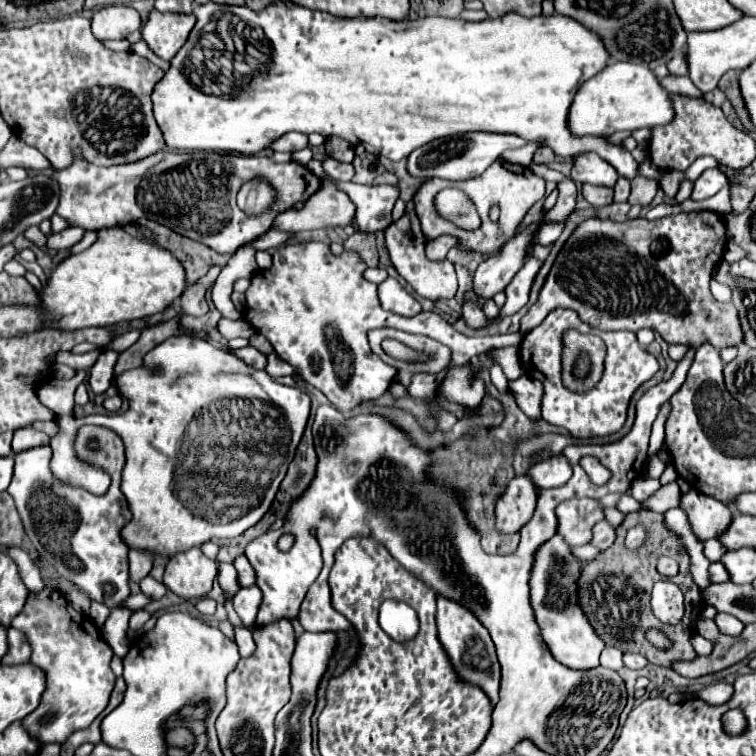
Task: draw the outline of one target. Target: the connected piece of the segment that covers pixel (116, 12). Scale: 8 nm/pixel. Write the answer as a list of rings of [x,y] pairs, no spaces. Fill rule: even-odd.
[[[102,8],[92,18],[92,34],[98,40],[124,40],[142,26],[140,14],[132,8]]]

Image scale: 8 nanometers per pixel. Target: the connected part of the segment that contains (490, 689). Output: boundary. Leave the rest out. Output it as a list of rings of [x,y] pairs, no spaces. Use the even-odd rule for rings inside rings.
[[[438,596],[438,614],[436,614],[436,624],[438,624],[438,638],[442,646],[446,648],[456,672],[460,674],[462,680],[478,684],[492,700],[492,704],[498,702],[498,684],[500,684],[500,664],[496,658],[496,648],[494,642],[484,628],[484,624],[462,604]]]

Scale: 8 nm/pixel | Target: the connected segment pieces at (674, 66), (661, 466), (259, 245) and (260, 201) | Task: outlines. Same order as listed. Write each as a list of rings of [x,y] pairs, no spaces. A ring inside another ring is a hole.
[[[686,50],[678,52],[678,56],[674,56],[674,58],[670,60],[670,64],[668,64],[668,70],[670,70],[670,74],[678,74],[678,76],[682,76],[682,74],[688,74]]]
[[[656,455],[649,458],[646,467],[646,474],[653,479],[659,479],[664,472],[666,464],[662,462]]]
[[[268,230],[262,238],[246,244],[246,246],[252,246],[254,250],[268,250],[268,248],[274,248],[274,246],[280,246],[284,244],[292,234],[284,234],[284,232],[278,232],[278,230]]]
[[[254,178],[250,182],[246,182],[240,192],[238,192],[238,206],[242,212],[246,212],[248,216],[258,216],[262,214],[266,208],[272,206],[276,196],[274,186],[266,180],[266,178]]]

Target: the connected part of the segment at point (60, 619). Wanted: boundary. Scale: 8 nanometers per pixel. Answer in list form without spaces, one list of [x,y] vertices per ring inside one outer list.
[[[44,588],[40,596],[30,596],[24,610],[12,620],[12,626],[26,632],[32,644],[30,662],[46,670],[48,676],[40,706],[26,716],[22,724],[42,744],[62,744],[72,732],[90,726],[92,720],[108,706],[116,680],[110,670],[112,648],[88,616],[76,612],[64,596],[52,592],[50,588]]]

